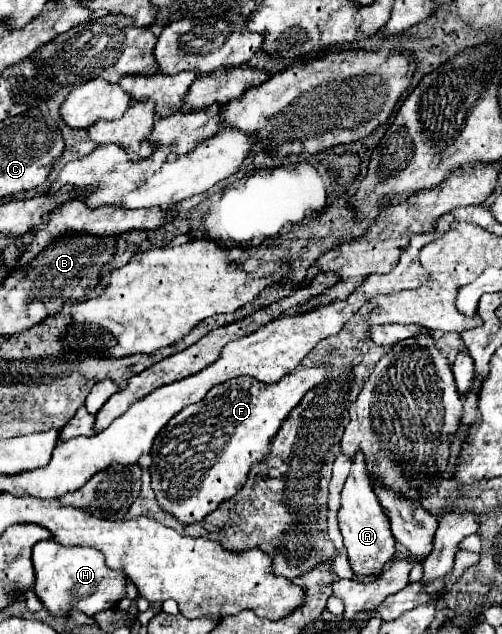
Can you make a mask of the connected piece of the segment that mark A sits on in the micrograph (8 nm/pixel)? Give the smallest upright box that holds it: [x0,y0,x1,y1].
[339,457,397,577]

